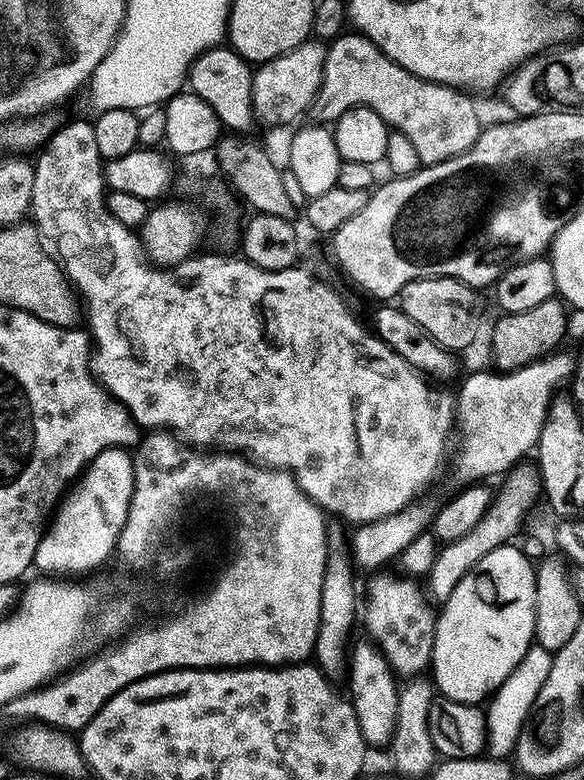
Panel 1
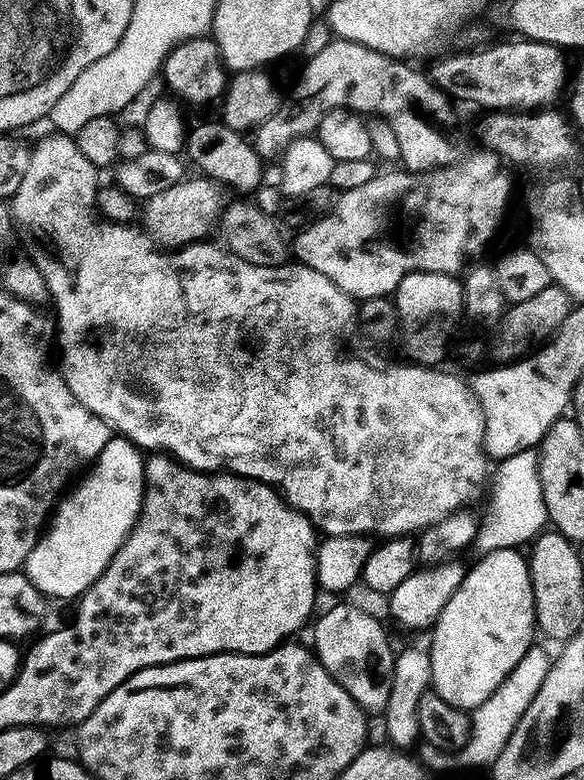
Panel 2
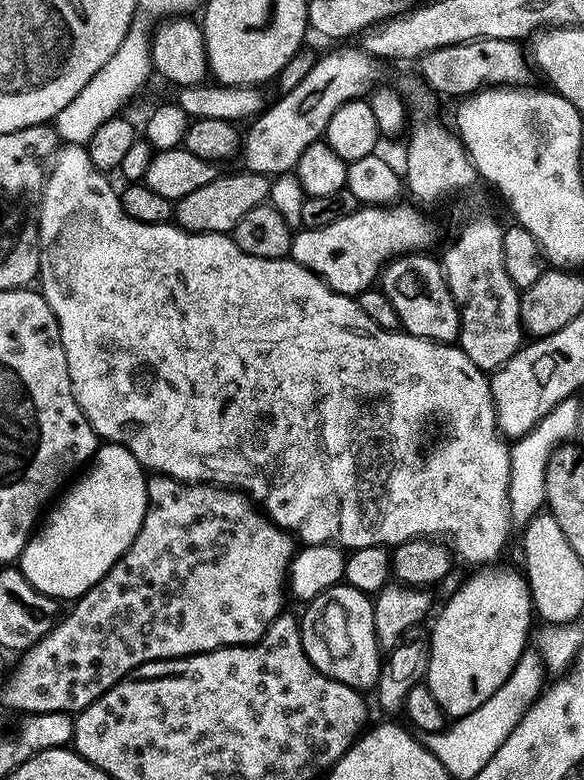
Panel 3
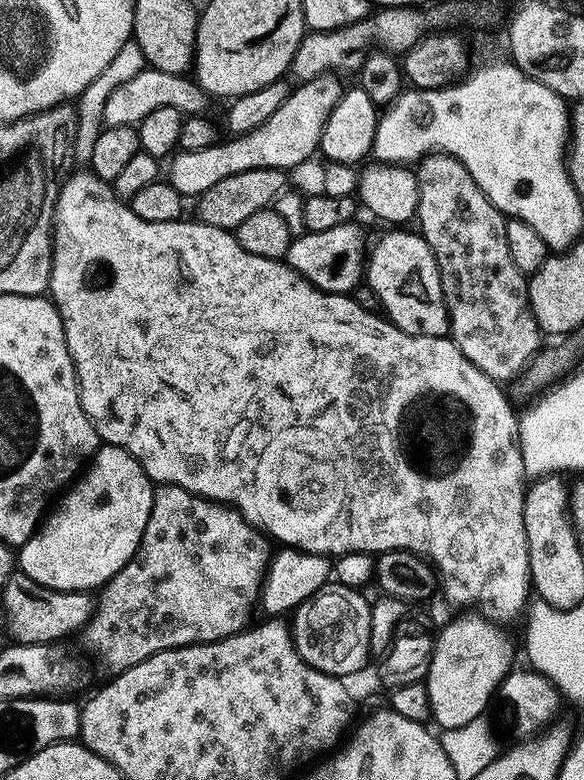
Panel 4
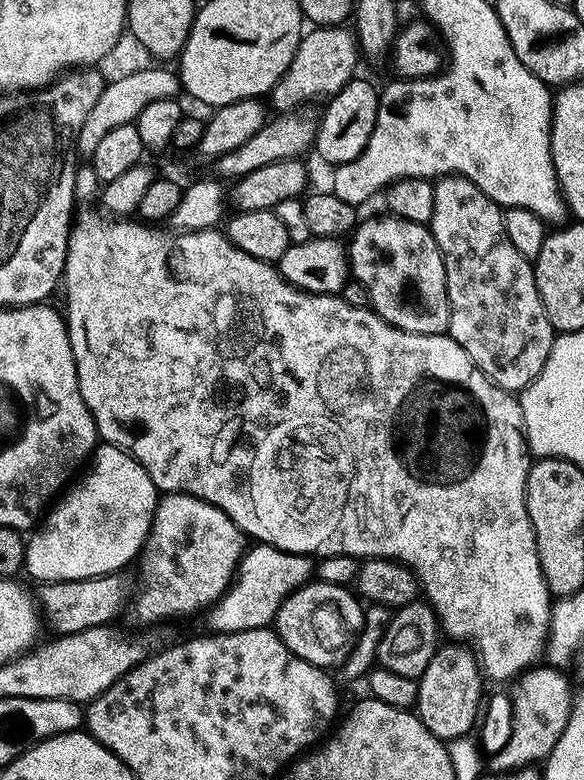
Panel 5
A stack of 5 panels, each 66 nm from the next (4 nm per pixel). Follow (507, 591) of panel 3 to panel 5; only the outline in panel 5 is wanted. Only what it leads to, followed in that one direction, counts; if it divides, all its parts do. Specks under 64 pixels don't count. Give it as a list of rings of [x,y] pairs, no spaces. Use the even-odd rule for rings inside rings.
[[[456,642],[446,644],[437,647],[434,658],[430,658],[430,666],[426,666],[426,670],[420,676],[418,681],[420,693],[414,705],[426,730],[430,730],[430,734],[445,742],[469,735],[477,723],[478,713],[482,708],[482,696],[480,700],[482,673],[477,657],[471,647],[461,646]]]

